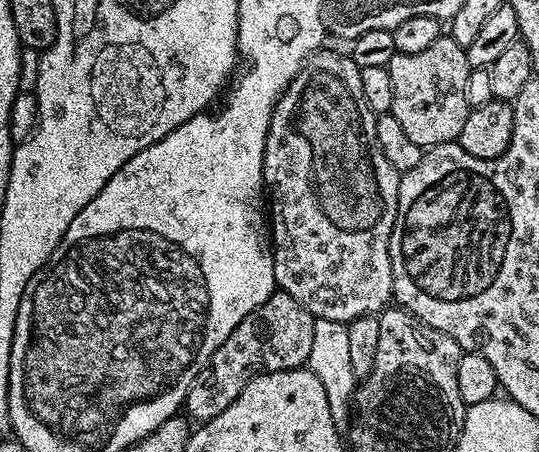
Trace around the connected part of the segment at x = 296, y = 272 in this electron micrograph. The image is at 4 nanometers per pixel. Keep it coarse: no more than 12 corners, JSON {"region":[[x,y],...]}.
{"region":[[319,51],[264,147],[274,283],[391,304],[400,175],[360,69]]}

